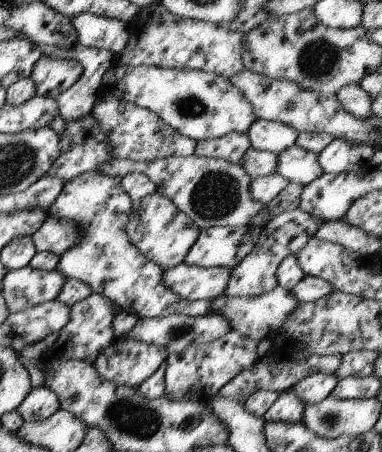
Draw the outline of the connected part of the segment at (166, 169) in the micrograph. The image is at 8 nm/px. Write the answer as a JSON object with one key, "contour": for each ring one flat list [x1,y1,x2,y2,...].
{"contour":[[192,154,184,157,165,157,156,159,156,161,129,163,123,159,113,158,98,165,98,171,106,177,122,177,127,170,144,174,154,184,155,190,167,197,172,205,184,213,186,217,189,217,199,230,212,226,236,227,242,225,257,225,261,228,264,223,269,221,268,213,266,213,267,204,258,203,250,197,248,185,250,185,251,177,242,169,241,165,228,163,222,158,209,158]]}

